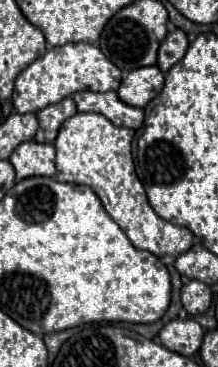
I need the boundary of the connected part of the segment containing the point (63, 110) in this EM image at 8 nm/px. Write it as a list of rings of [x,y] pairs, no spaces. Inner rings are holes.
[[[64,98],[62,102],[58,104],[52,104],[52,106],[46,106],[42,108],[36,116],[38,116],[38,122],[40,122],[40,128],[34,136],[36,142],[54,142],[56,136],[58,136],[58,130],[62,126],[62,122],[70,116],[76,114],[76,104],[72,98]]]

